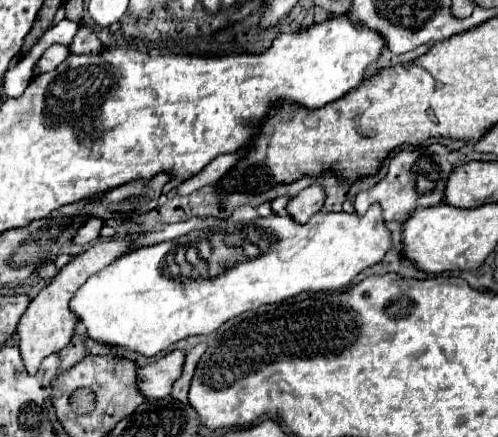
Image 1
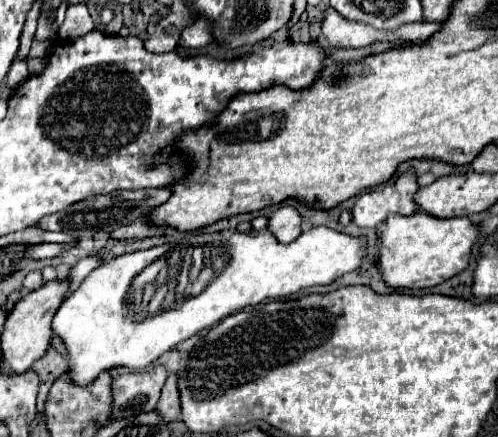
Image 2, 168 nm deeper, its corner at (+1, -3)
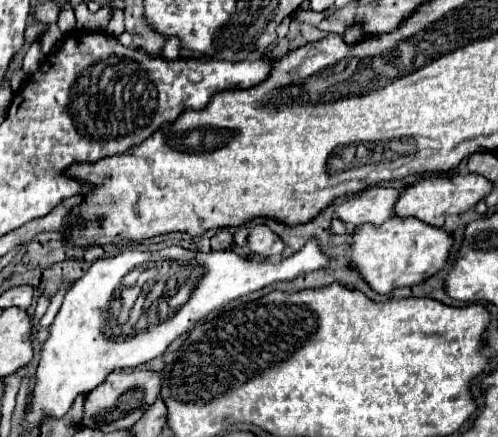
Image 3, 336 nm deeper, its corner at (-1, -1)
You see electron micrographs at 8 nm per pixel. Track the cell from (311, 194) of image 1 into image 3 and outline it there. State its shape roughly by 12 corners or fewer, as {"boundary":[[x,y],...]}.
{"boundary":[[258,224],[248,234],[250,256],[280,256],[282,240]]}

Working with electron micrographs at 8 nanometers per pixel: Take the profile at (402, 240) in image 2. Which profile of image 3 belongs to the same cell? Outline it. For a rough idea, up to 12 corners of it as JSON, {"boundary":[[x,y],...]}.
{"boundary":[[416,218],[360,224],[350,268],[376,294],[444,268],[452,238]]}

